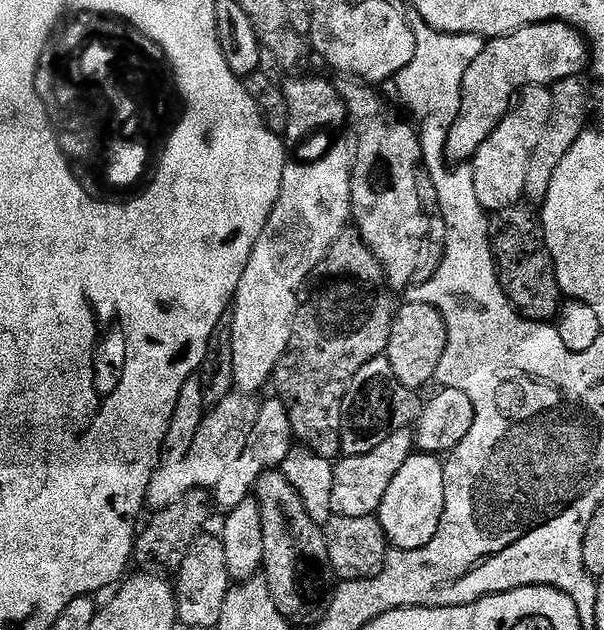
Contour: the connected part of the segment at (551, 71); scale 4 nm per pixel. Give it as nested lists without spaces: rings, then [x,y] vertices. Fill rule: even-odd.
[[[545,21],[539,25],[529,25],[523,29],[517,29],[506,37],[487,40],[483,44],[480,55],[476,55],[472,59],[468,71],[464,71],[462,98],[456,115],[456,123],[452,123],[452,127],[448,131],[444,150],[445,160],[450,163],[466,163],[473,159],[480,143],[484,143],[484,139],[488,135],[492,135],[494,128],[506,118],[507,112],[512,107],[512,98],[515,96],[516,89],[530,82],[533,85],[552,86],[560,79],[578,77],[581,69],[585,70],[587,65],[588,46],[585,37],[577,29],[562,21]]]

